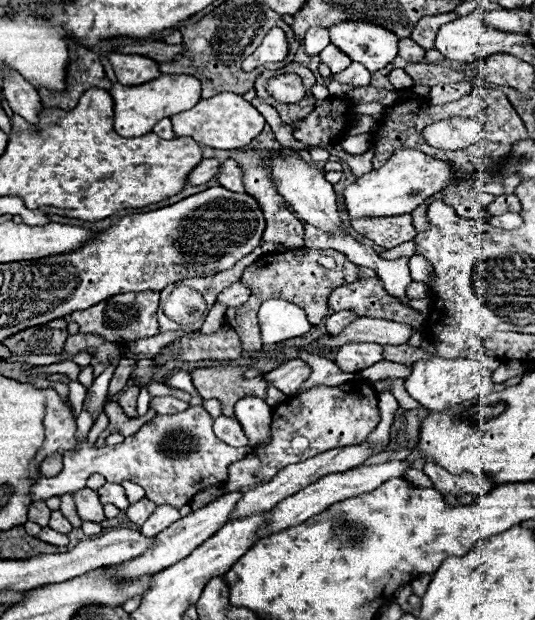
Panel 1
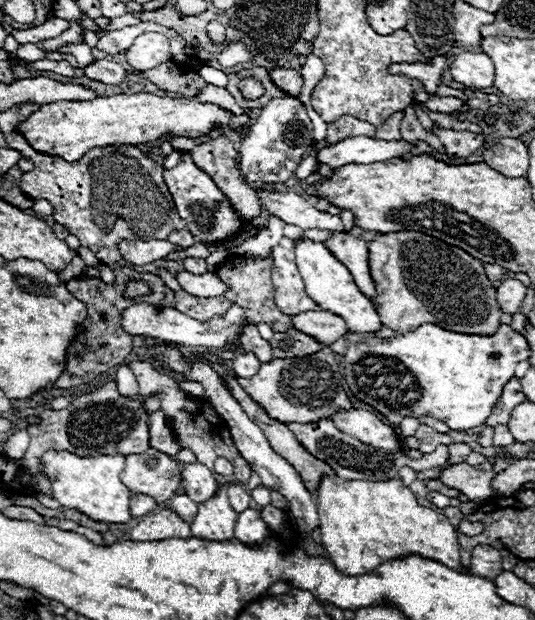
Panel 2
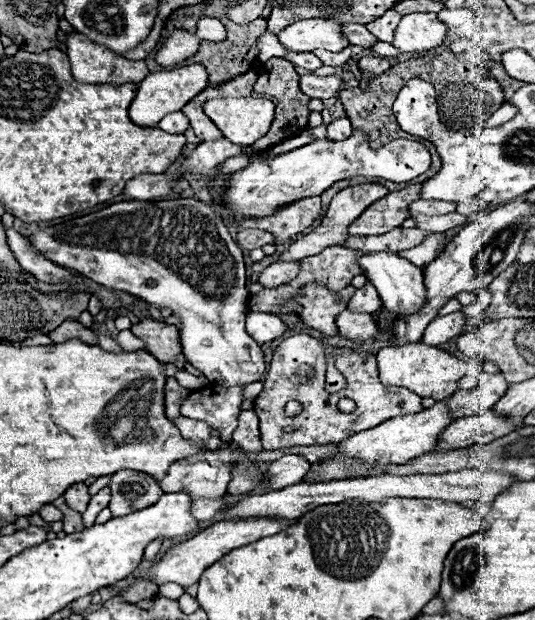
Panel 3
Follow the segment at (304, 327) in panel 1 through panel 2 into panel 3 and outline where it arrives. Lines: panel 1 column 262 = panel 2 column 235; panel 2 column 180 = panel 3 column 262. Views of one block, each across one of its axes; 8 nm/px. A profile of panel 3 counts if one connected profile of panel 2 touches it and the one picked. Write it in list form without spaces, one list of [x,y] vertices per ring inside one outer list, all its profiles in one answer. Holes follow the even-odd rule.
[[[254,312],[254,314],[248,314],[248,318],[246,318],[246,330],[258,344],[266,344],[266,342],[282,336],[286,330],[286,324],[276,314]]]

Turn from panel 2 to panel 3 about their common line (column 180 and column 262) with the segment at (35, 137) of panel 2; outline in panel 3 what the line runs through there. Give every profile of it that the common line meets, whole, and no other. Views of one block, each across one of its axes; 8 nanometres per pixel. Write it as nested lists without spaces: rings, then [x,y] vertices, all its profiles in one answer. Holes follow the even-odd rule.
[[[220,98],[210,100],[204,104],[204,112],[210,116],[210,120],[220,128],[224,138],[228,138],[232,144],[238,146],[252,146],[258,138],[262,138],[272,120],[274,120],[274,104],[266,98]]]

